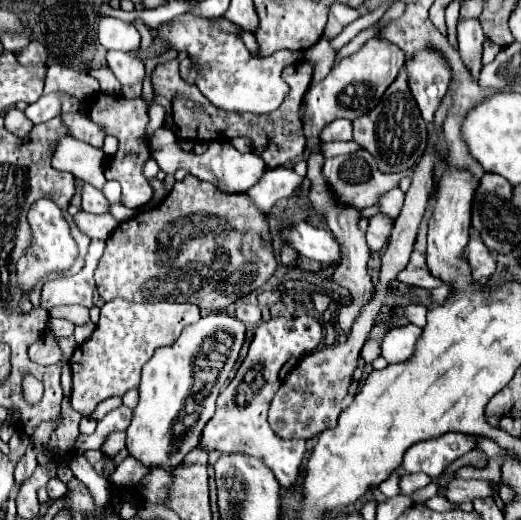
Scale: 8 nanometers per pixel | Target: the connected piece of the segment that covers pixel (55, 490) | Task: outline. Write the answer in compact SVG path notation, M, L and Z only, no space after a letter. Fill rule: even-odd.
M51 478L49 484L47 484L47 494L51 500L57 500L57 498L63 498L67 494L67 484L61 482L59 478Z

